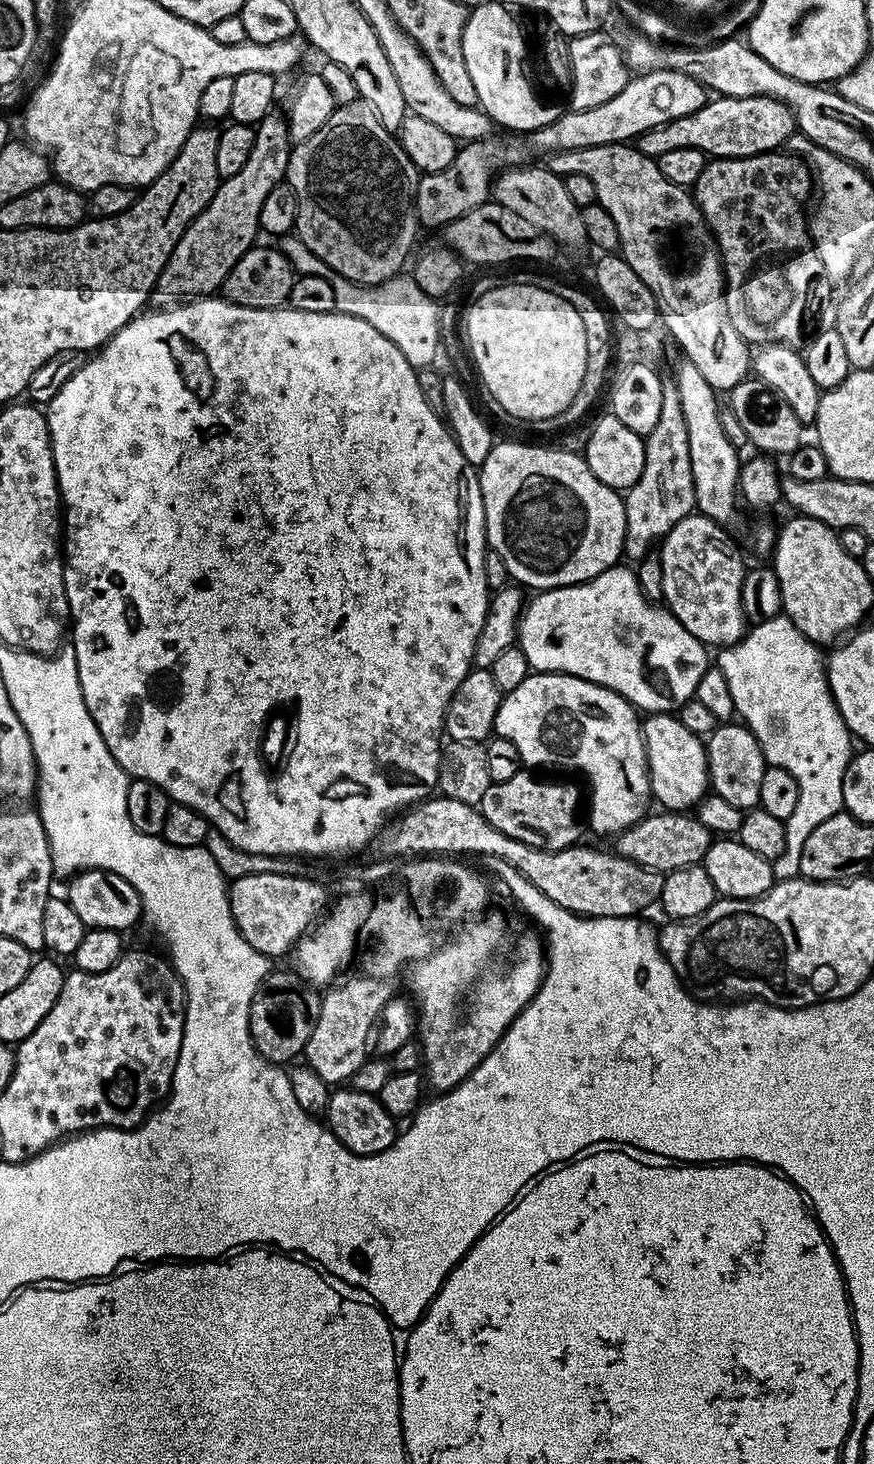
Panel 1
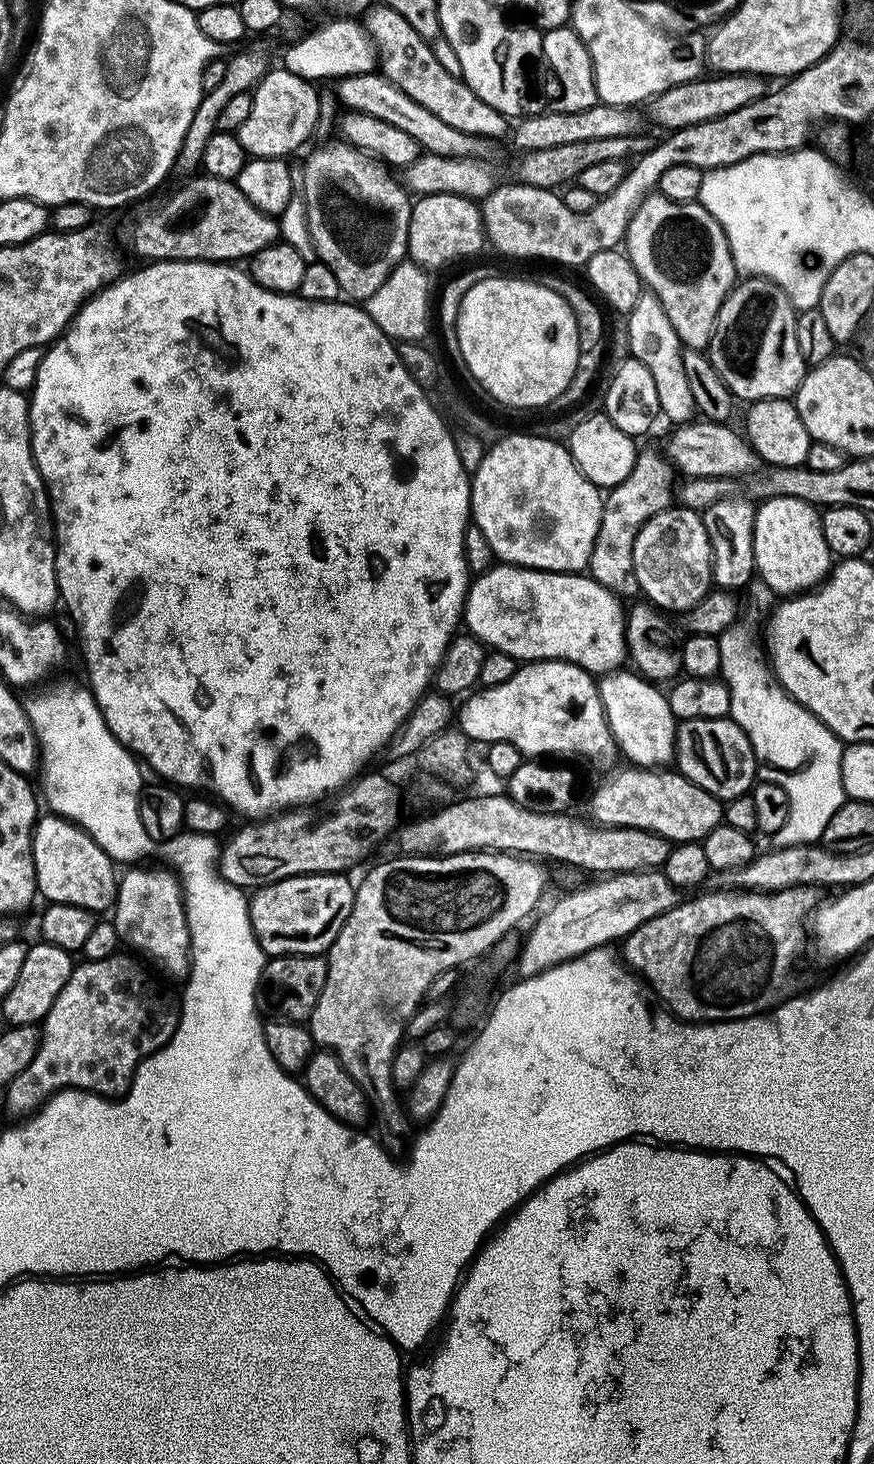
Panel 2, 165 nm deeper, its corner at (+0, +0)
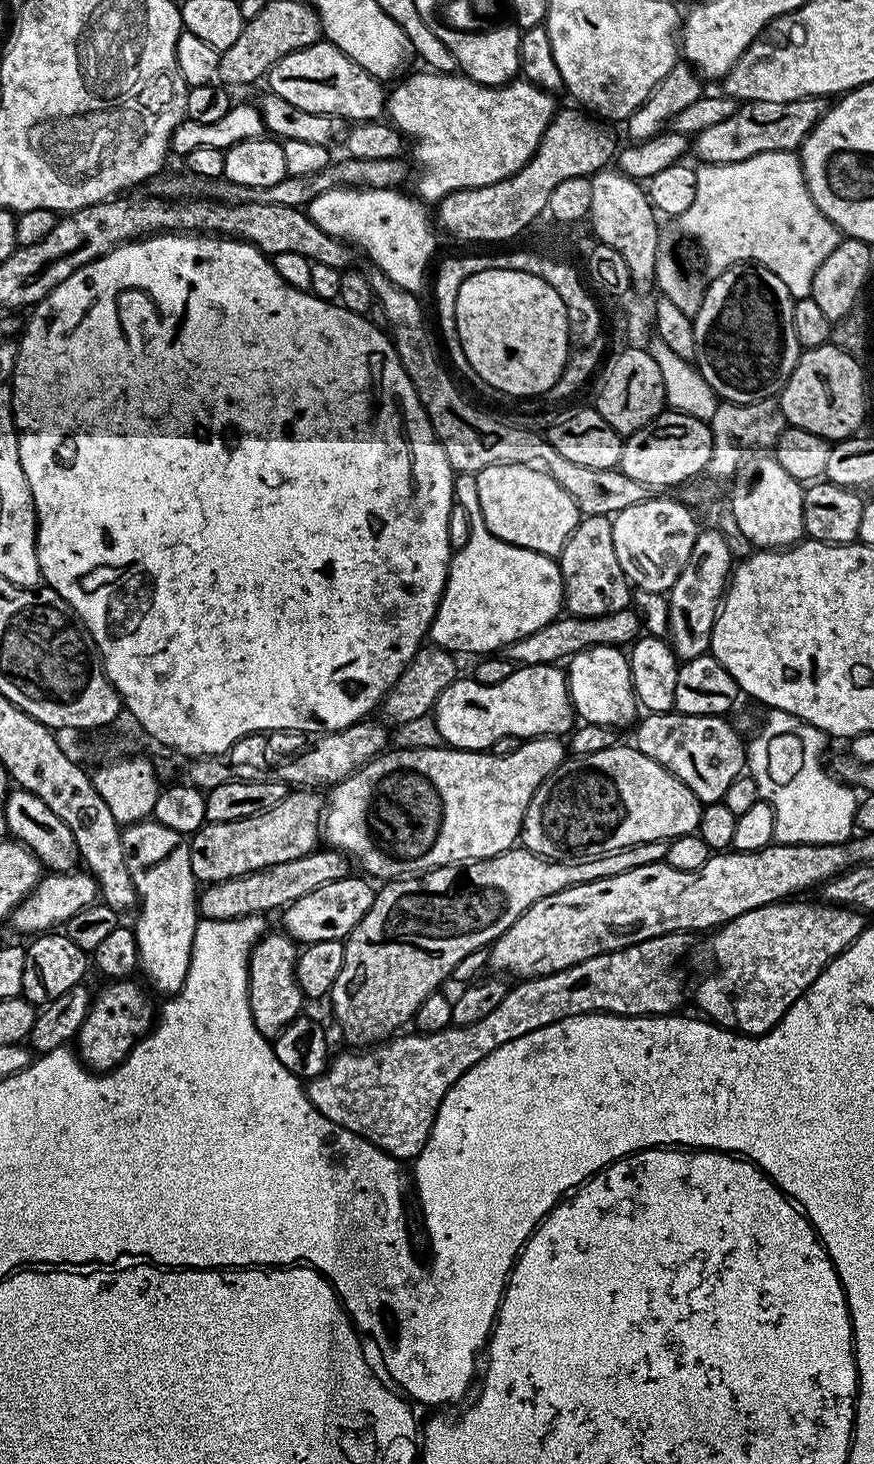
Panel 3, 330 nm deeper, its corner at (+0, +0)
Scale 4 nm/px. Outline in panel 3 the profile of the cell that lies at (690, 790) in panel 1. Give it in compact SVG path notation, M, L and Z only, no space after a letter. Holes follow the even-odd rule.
M595 645L581 650L567 661L566 675L572 707L583 723L621 726L631 725L637 719L638 701L636 691L632 689L628 657L619 647Z

